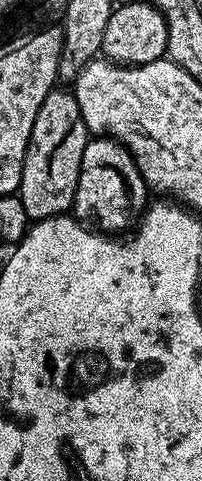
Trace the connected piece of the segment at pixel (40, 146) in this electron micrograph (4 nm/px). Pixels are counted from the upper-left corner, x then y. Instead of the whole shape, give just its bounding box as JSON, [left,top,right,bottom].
[18,88,90,220]

